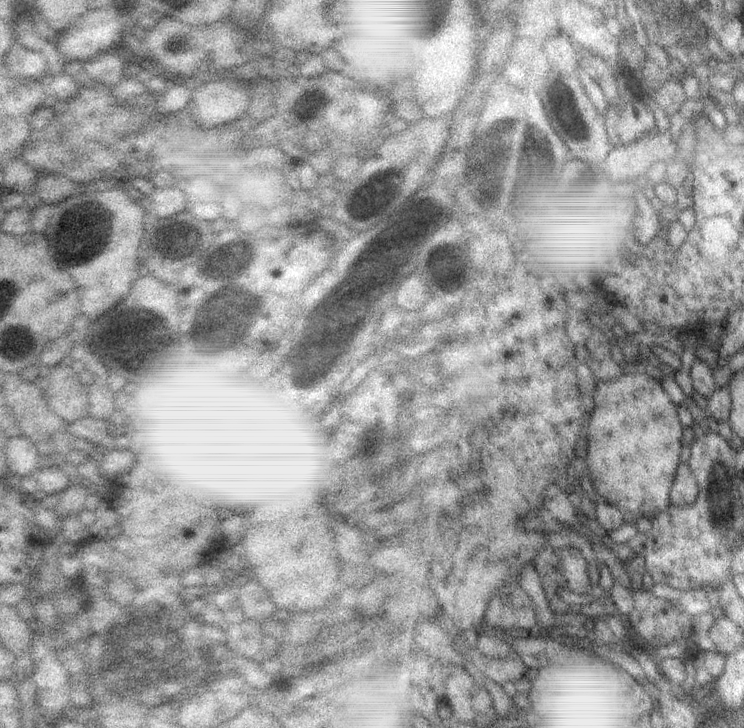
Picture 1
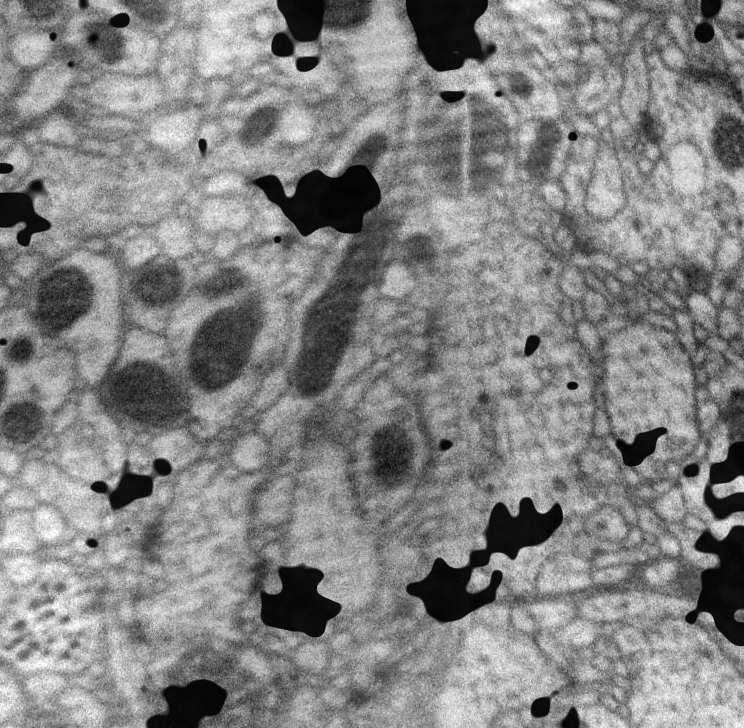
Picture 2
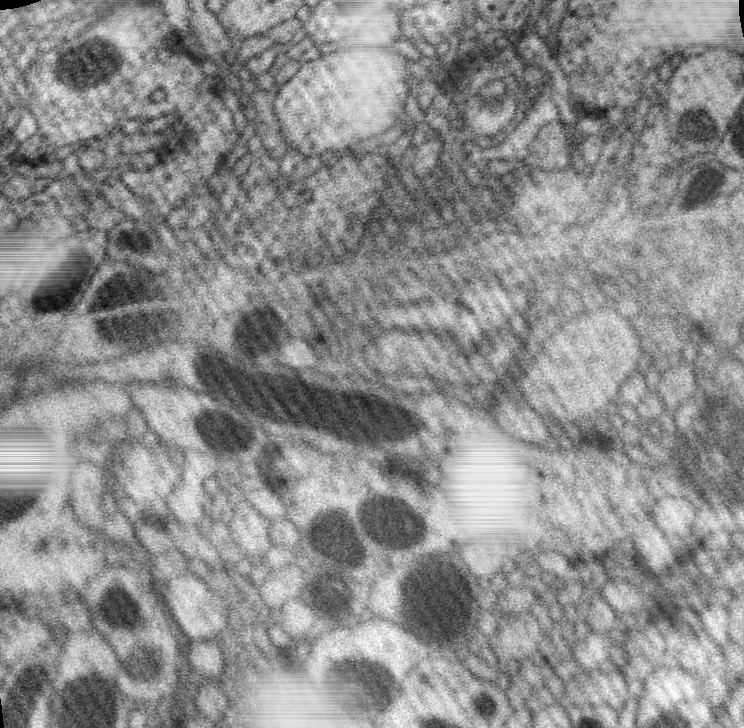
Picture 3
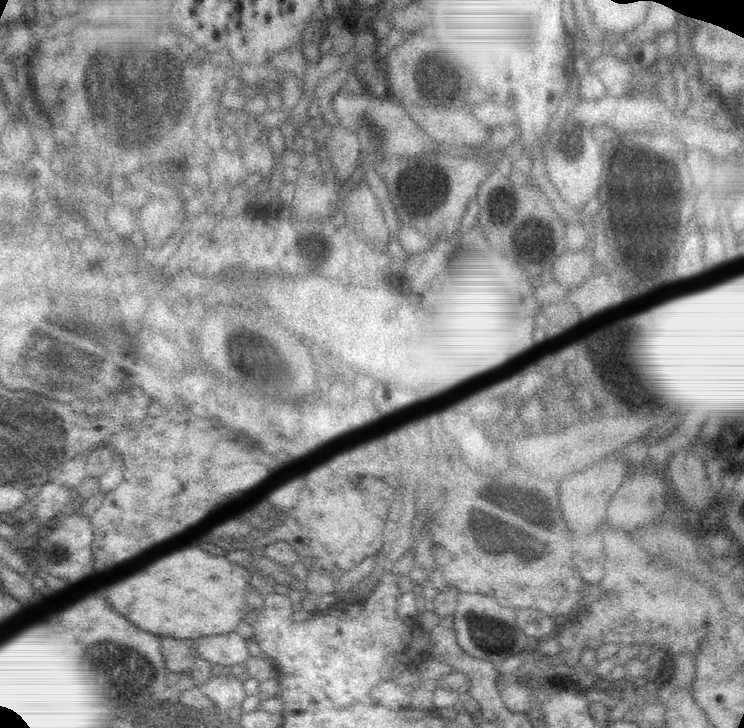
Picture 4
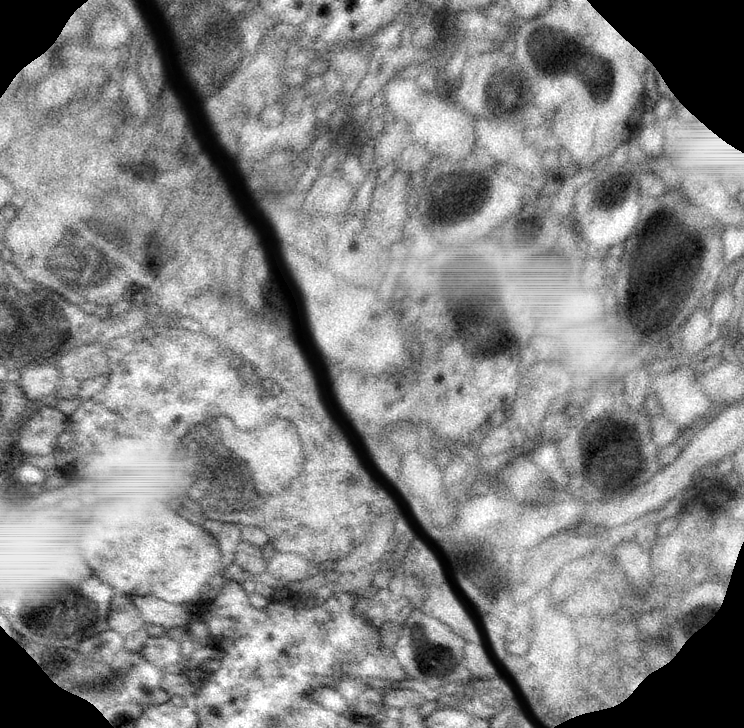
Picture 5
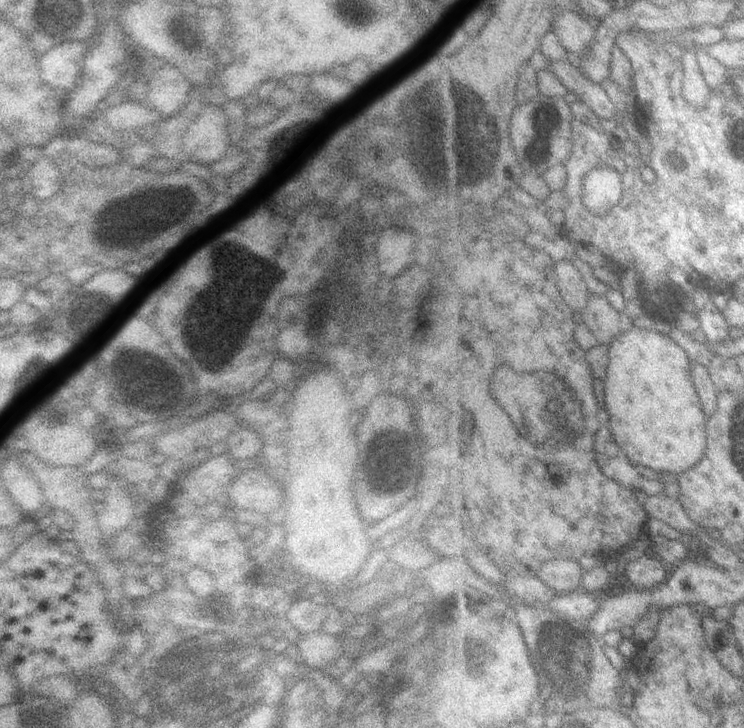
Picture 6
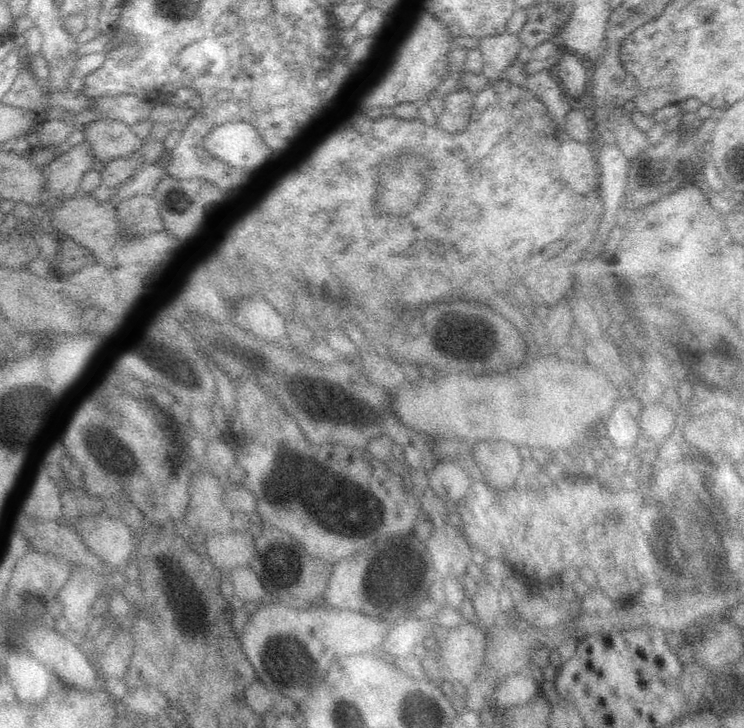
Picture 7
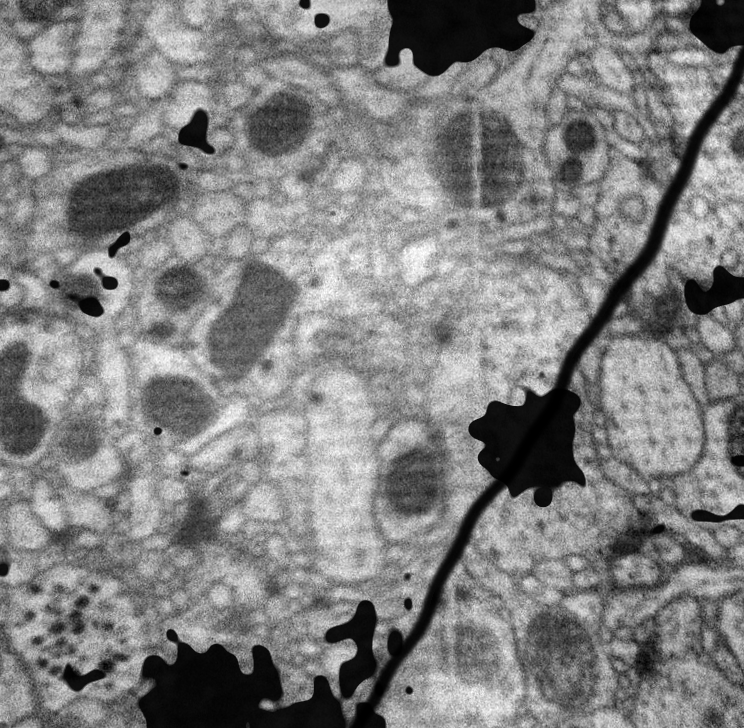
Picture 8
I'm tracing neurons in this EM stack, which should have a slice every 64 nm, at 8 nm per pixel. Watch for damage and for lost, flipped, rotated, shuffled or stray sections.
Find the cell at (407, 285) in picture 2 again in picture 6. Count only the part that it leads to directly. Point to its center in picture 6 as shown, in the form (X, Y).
(396, 250)

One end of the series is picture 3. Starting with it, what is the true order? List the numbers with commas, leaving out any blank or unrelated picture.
3, 1, 2, 7, 6, 8, 5, 4

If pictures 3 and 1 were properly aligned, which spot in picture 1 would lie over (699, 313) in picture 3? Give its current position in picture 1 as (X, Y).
(298, 687)

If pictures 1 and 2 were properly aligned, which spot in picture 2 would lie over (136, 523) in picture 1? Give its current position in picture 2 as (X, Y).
(176, 570)

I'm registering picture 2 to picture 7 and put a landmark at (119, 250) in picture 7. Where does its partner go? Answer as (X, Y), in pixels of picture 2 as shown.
(503, 77)

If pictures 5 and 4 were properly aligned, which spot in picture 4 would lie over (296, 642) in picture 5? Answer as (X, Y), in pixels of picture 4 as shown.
(360, 649)

